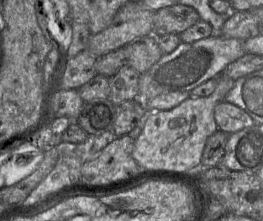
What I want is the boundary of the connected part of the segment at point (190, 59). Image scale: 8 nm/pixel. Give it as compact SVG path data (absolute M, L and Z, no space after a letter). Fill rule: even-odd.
M219 34L195 41L180 43L177 48L163 56L145 73L139 77L139 99L148 101L159 95L173 91L187 91L201 85L211 78L220 76L232 62L246 54L243 41L235 38L225 38Z

